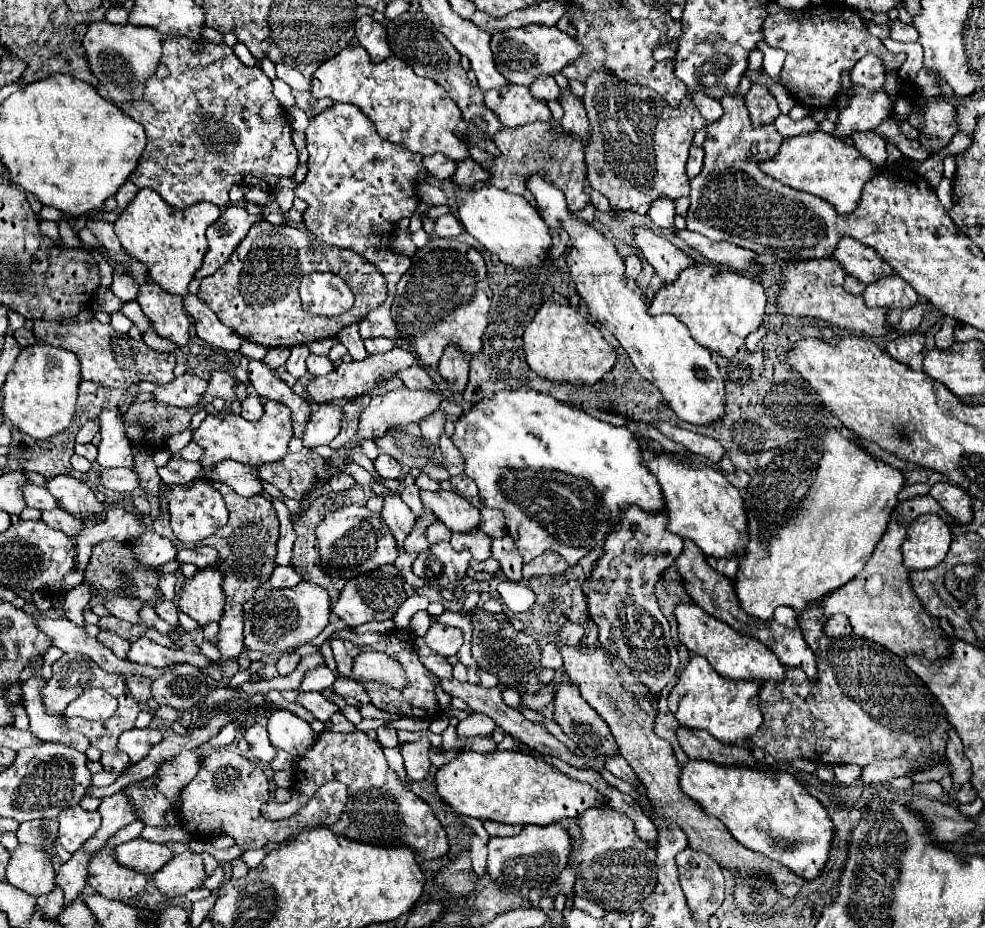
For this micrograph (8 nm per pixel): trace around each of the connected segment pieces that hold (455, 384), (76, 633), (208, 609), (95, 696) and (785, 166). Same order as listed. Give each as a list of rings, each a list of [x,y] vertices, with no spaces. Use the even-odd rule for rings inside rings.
[[[447,348],[437,370],[453,396],[463,394],[469,376],[469,358],[461,350]]]
[[[33,616],[37,626],[53,640],[57,648],[63,652],[77,652],[83,656],[89,656],[99,668],[105,672],[115,672],[119,676],[145,676],[149,680],[157,680],[165,668],[151,668],[151,666],[141,666],[133,664],[129,660],[117,658],[109,648],[105,648],[97,638],[89,638],[85,634],[85,628],[75,626],[71,620],[49,620],[43,616]]]
[[[199,568],[193,578],[187,578],[179,590],[179,610],[189,614],[203,628],[209,622],[219,622],[223,616],[223,572],[217,568]]]
[[[93,688],[93,690],[85,690],[79,698],[75,698],[63,712],[63,716],[73,718],[73,716],[81,716],[85,720],[107,720],[113,716],[113,712],[117,710],[117,700],[101,690],[101,688]]]
[[[817,130],[807,136],[783,140],[777,158],[763,162],[761,170],[795,190],[803,190],[827,200],[839,214],[851,214],[859,206],[861,190],[877,172],[877,166],[873,168],[871,160],[867,160],[855,146]]]

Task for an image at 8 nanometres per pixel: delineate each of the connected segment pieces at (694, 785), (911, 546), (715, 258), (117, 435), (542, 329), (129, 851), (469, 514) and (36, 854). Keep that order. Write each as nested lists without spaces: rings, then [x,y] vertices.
[[[689,760],[681,772],[681,790],[693,798],[705,814],[719,818],[731,836],[745,848],[781,862],[805,880],[813,880],[823,872],[831,852],[833,822],[821,802],[801,788],[789,772],[781,772],[781,776],[765,776],[765,772],[745,772],[743,768],[721,768],[719,764],[709,764],[707,760]]]
[[[921,514],[907,526],[907,536],[901,544],[903,564],[907,570],[927,570],[941,564],[951,546],[951,528],[937,514]]]
[[[679,230],[677,236],[683,238],[687,246],[691,246],[695,252],[699,252],[709,262],[725,264],[727,268],[733,268],[733,270],[743,270],[751,266],[753,272],[759,274],[759,266],[753,264],[755,252],[739,248],[737,244],[731,244],[731,242],[713,242],[713,240],[707,240],[703,234],[689,232],[689,230]]]
[[[113,408],[101,412],[99,424],[101,424],[101,444],[97,452],[97,464],[103,468],[135,470],[131,442],[125,434],[125,422],[119,416],[119,410]]]
[[[555,294],[553,300],[545,302],[535,314],[533,322],[525,328],[523,334],[525,360],[529,368],[551,382],[573,384],[577,388],[593,386],[609,372],[615,364],[613,348],[603,340],[599,328],[589,324],[577,308],[573,308],[567,298]]]
[[[143,838],[129,840],[117,848],[117,862],[121,866],[145,872],[147,876],[161,870],[173,858],[173,850],[167,844],[149,842]]]
[[[439,490],[439,492],[421,492],[423,506],[431,508],[437,518],[451,530],[467,534],[475,530],[481,522],[481,514],[475,506],[471,506],[465,498],[459,494]]]
[[[19,844],[19,848],[11,854],[5,880],[37,898],[49,894],[55,888],[55,870],[49,856],[45,856],[41,848]]]

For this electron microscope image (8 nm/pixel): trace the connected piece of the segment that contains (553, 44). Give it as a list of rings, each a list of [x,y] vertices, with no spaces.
[[[529,24],[519,30],[503,30],[493,34],[491,50],[495,56],[497,70],[509,82],[527,86],[527,88],[533,84],[535,78],[543,74],[553,76],[583,54],[583,46],[573,36],[569,36],[567,32],[561,32],[557,26],[539,26],[539,24]]]

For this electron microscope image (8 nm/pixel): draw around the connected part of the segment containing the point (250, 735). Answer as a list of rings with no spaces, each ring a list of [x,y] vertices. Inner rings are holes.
[[[255,722],[247,728],[247,734],[245,734],[249,746],[251,746],[251,754],[259,760],[265,760],[265,762],[271,762],[275,758],[275,748],[273,744],[269,742],[269,736],[265,732],[265,726],[263,722]]]

